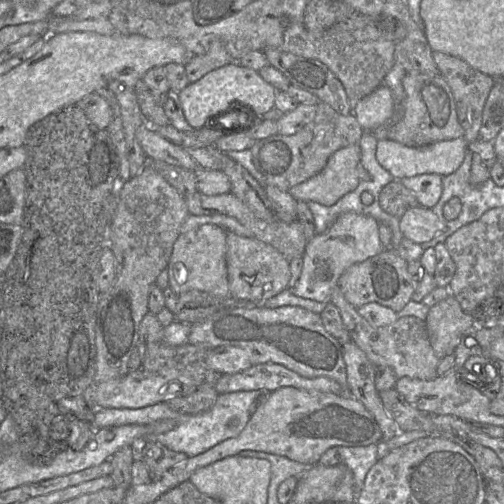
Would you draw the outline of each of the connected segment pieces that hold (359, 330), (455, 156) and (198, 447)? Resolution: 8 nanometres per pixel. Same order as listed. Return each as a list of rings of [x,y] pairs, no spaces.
[[[339,286],[332,291],[330,302],[339,310],[351,340],[376,367],[390,367],[398,379],[408,377],[428,381],[437,377],[437,367],[441,359],[436,356],[431,346],[425,321],[409,316],[398,318],[395,323],[385,327],[373,327],[359,315],[358,309],[345,299]]]
[[[464,137],[439,141],[422,147],[408,147],[388,139],[378,139],[376,158],[378,163],[390,173],[395,180],[414,177],[422,174],[447,176],[456,172],[461,166],[468,151]]]
[[[237,391],[232,393],[220,394],[214,406],[209,411],[198,415],[180,414],[179,417],[173,419],[176,422],[176,426],[172,430],[168,431],[165,434],[157,435],[155,437],[148,437],[144,441],[158,442],[166,448],[174,452],[184,453],[188,457],[198,456],[225,440],[236,438],[237,436],[239,436],[241,432],[245,429],[251,418],[250,408],[252,404],[257,401],[259,397],[263,394],[269,393],[263,393],[260,391]]]

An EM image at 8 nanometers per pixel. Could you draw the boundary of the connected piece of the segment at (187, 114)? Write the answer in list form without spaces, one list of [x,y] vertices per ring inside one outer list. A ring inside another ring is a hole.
[[[237,62],[213,70],[194,83],[188,84],[179,92],[179,101],[184,117],[193,129],[200,129],[211,122],[217,115],[227,115],[232,112],[246,111],[239,108],[248,107],[251,118],[257,114],[264,117],[274,108],[278,90],[266,82],[257,71],[243,67]]]

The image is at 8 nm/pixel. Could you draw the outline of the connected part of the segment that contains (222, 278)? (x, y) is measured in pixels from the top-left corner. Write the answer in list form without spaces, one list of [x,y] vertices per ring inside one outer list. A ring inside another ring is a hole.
[[[204,224],[180,234],[168,263],[169,286],[178,296],[189,290],[199,290],[226,299],[230,296],[227,273],[227,231],[219,226]]]

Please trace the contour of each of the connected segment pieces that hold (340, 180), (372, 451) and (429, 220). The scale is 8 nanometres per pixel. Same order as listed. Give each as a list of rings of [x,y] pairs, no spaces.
[[[359,144],[340,149],[330,156],[318,174],[292,187],[289,193],[295,200],[332,206],[357,188],[360,182],[357,165],[360,160]]]
[[[369,445],[365,447],[340,447],[339,453],[341,461],[352,473],[355,479],[355,489],[358,492],[362,489],[366,475],[371,467],[379,460],[382,455],[382,445]]]
[[[416,206],[408,209],[400,218],[400,230],[403,237],[422,245],[440,231],[440,221],[431,209]]]

